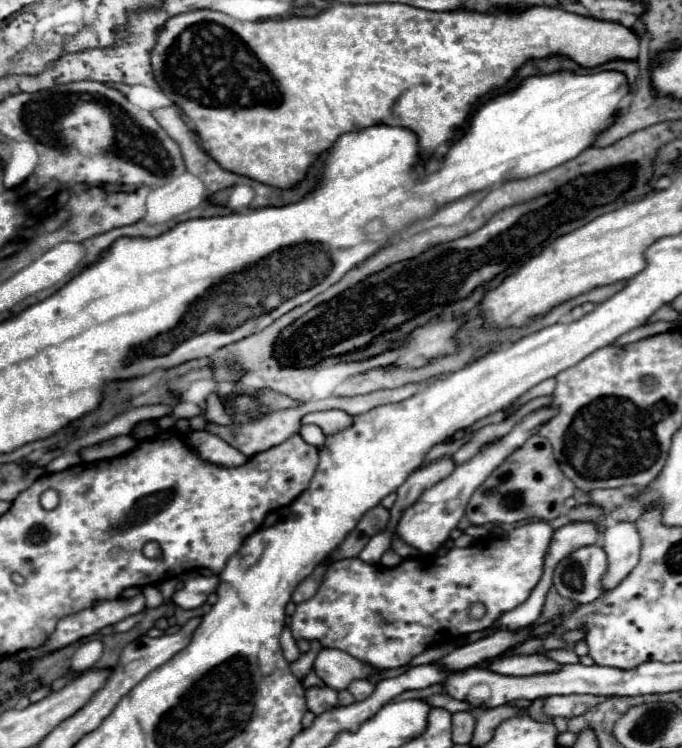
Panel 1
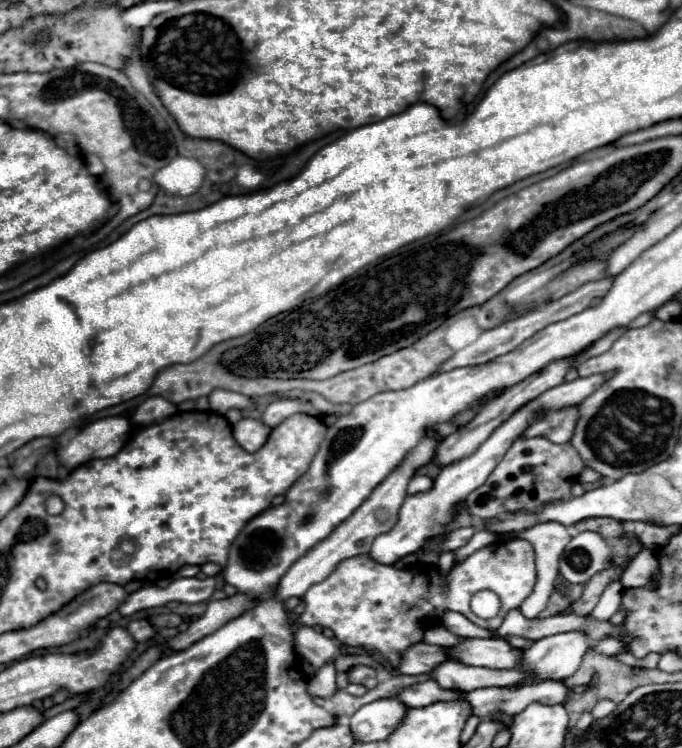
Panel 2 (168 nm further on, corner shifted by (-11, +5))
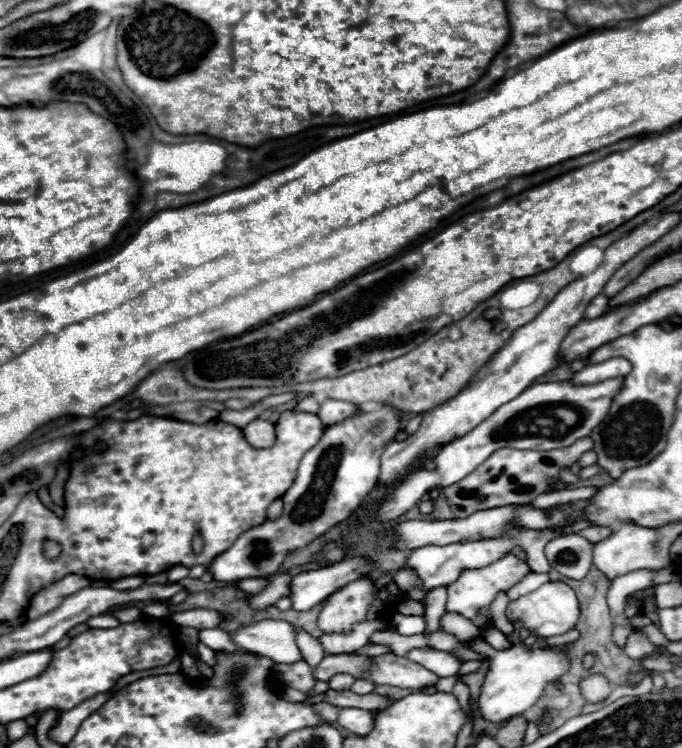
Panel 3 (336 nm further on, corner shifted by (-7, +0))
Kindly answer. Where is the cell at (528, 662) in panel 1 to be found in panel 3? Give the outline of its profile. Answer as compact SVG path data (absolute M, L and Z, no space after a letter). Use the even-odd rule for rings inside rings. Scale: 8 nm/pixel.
M430 647L412 649L412 651L406 653L406 657L412 659L414 663L420 663L422 667L426 667L432 673L436 673L438 677L456 675L456 671L462 665L462 661L458 661L454 655L450 655L446 651L436 651L436 649L430 649Z

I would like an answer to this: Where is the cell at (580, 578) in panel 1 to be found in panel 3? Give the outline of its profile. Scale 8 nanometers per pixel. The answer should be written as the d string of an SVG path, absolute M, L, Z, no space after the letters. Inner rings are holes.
M578 533L562 535L548 543L546 559L550 565L568 579L584 579L592 567L592 543Z

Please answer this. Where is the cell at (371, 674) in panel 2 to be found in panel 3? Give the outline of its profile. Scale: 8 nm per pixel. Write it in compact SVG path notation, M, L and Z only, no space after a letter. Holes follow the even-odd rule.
M340 673L340 675L334 675L328 685L330 689L350 689L354 683L354 677L352 675L346 675L346 673Z

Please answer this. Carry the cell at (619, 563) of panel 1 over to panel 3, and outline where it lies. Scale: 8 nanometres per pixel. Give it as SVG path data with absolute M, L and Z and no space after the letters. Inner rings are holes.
M514 645L508 651L496 651L478 697L480 715L490 723L522 715L538 701L548 683L558 681L568 671L568 665L568 655L562 649L524 649L522 645Z

